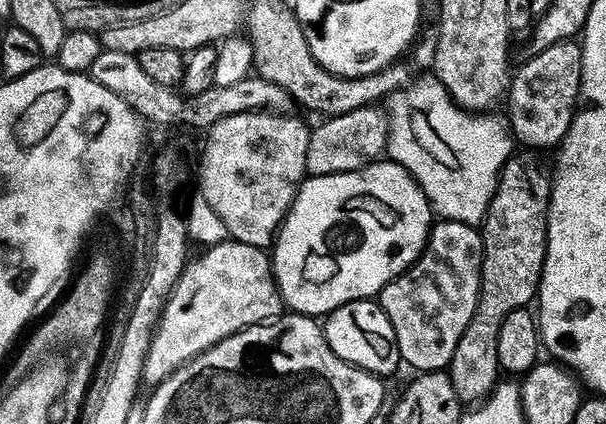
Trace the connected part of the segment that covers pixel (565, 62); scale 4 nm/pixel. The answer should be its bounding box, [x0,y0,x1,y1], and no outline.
[509,40,583,149]

